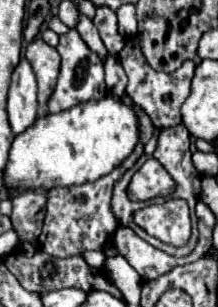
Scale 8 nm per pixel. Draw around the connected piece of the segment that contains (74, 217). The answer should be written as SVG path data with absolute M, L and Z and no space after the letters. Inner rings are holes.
M123 94L119 98L123 104L131 106L135 110L137 122L139 122L139 142L135 146L135 150L119 164L113 168L113 172L101 176L95 182L87 182L81 186L69 186L65 190L49 190L47 192L47 208L45 208L45 224L43 224L43 232L37 240L39 250L57 256L57 258L69 258L69 256L81 256L87 250L101 250L103 246L107 246L117 228L119 228L119 220L115 218L113 210L111 210L111 196L113 196L113 186L115 180L121 178L121 174L133 166L133 162L143 154L143 146L149 142L155 126L149 120L149 116L145 114L145 110L141 110L127 94Z

